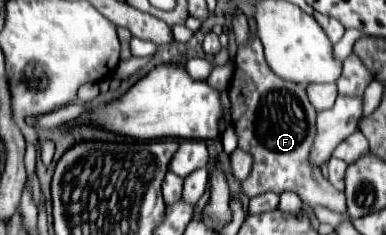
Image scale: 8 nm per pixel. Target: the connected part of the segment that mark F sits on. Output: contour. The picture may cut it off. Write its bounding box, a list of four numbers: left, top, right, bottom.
[229,17,345,213]

